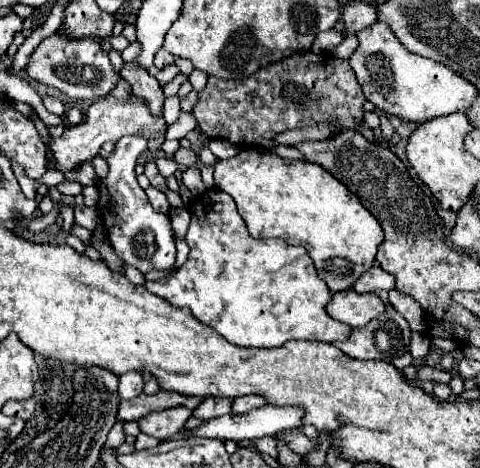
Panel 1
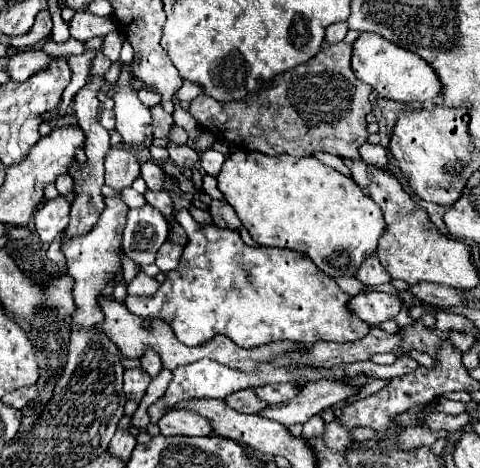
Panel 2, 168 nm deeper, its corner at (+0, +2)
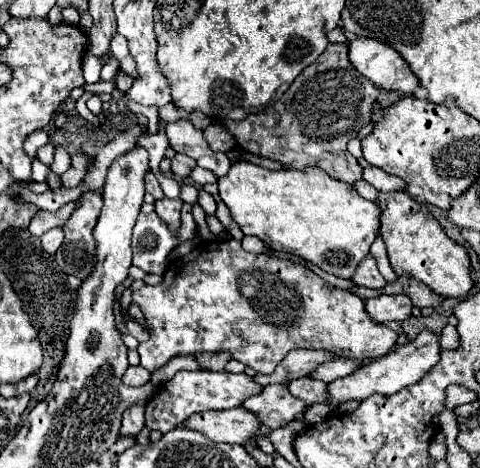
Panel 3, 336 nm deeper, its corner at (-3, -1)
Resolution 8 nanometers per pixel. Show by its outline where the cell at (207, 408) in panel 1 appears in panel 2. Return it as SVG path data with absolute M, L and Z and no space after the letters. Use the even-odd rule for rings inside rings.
M252 389L238 391L238 393L230 395L230 399L226 397L226 403L228 403L232 409L236 409L236 411L240 411L240 413L250 413L250 415L264 411L264 407L268 405L268 403L262 403L262 399L258 399L258 395L254 395Z

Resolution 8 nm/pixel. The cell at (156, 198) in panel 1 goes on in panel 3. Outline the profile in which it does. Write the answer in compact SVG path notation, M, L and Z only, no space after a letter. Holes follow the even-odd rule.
M181 198L155 200L155 212L165 220L165 224L169 226L171 232L177 232L181 228L181 206L183 206Z

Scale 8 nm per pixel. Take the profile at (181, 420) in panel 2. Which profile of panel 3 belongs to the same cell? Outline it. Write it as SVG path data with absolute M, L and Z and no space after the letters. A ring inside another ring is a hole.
M239 406L233 410L193 414L181 426L201 432L207 438L211 438L213 442L245 444L257 430L259 422L253 412L247 412L245 408Z

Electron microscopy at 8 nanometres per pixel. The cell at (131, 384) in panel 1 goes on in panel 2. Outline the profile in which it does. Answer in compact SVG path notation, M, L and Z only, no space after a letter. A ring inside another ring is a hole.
M132 367L124 371L124 393L128 399L140 401L146 393L148 383L152 381L150 375L146 375L146 371L142 371L142 367Z

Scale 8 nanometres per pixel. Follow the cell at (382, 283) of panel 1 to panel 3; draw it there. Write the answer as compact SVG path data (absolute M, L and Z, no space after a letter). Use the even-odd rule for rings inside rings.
M373 256L365 258L361 262L361 266L355 270L355 276L351 278L355 284L359 286L367 286L367 288L383 288L387 282L383 280L383 276L377 270L377 264L373 260Z

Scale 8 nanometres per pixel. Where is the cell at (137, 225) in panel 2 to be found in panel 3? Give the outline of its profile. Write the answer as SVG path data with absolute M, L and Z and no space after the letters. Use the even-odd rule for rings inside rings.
M191 204L183 206L183 226L181 234L171 234L165 222L155 214L139 214L137 224L133 228L133 266L149 274L163 274L167 268L167 254L179 246L181 242L189 240L195 232L195 220L191 216Z

